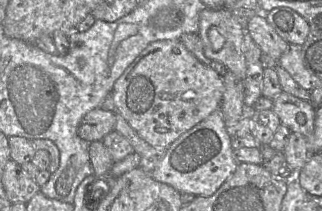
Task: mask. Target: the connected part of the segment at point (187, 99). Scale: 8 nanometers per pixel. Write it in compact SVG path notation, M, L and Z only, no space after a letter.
M180 40L149 44L116 80L112 89L117 112L149 145L165 149L217 110L223 93L222 77L199 61Z

